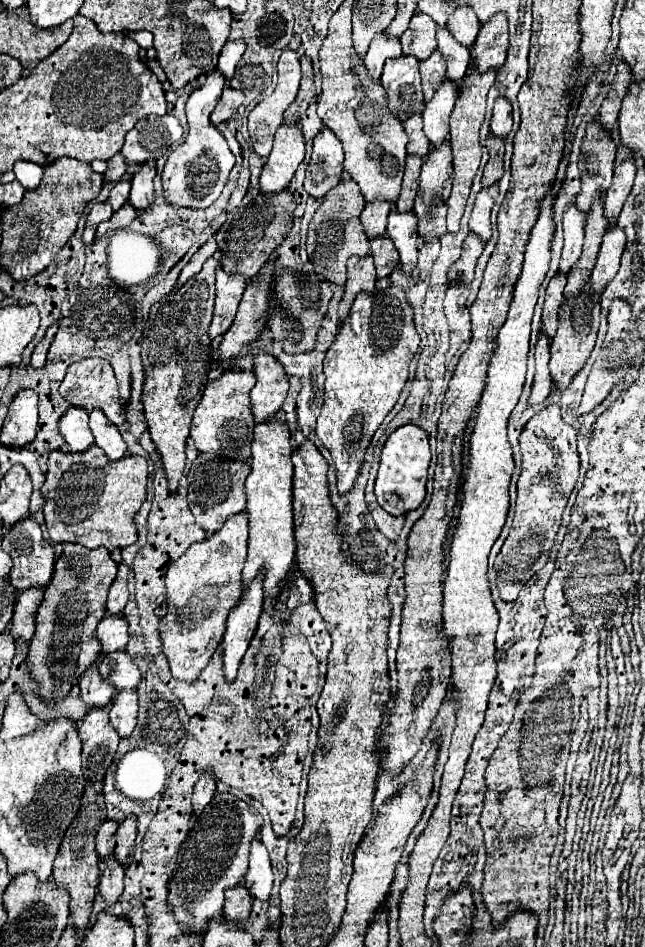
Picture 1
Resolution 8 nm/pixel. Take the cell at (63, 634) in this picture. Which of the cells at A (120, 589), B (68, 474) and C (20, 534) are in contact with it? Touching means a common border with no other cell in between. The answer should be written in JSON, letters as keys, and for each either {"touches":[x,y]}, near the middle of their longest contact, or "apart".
{"A":{"touches":[109,588]},"B":{"touches":[89,547]},"C":{"touches":[52,573]}}

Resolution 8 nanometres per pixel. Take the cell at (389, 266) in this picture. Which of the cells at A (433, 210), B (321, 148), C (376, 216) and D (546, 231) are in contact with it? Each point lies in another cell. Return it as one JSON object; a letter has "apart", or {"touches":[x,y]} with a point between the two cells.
{"A":"apart","B":"apart","C":{"touches":[377,236]},"D":"apart"}

